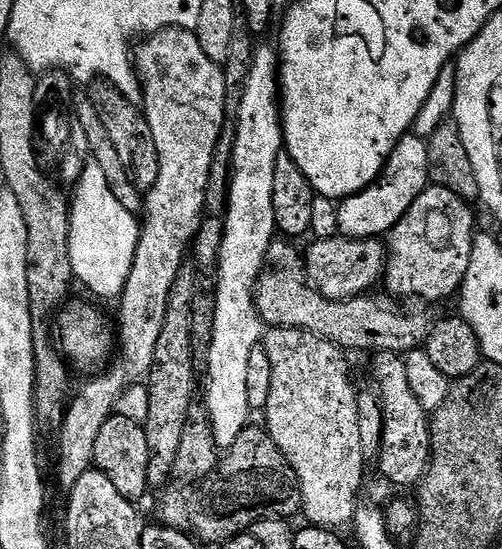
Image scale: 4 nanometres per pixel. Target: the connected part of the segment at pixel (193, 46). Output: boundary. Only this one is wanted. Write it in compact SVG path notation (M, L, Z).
M167 27L164 31L148 34L134 48L133 62L135 74L139 76L141 84L143 118L149 121L149 129L153 129L153 145L157 145L157 157L161 161L161 170L157 173L155 188L146 192L145 216L147 215L147 220L145 218L142 220L137 253L133 257L133 269L122 295L117 300L117 306L119 306L117 356L106 370L88 378L91 380L80 391L78 388L77 394L68 406L62 425L57 429L59 460L55 463L55 475L59 478L63 489L70 489L73 485L77 485L77 481L81 481L81 477L85 477L85 473L92 470L95 462L93 445L97 445L101 425L105 425L107 418L113 414L117 401L123 394L130 387L142 384L150 376L153 353L157 353L157 340L161 337L161 328L165 326L165 309L169 309L169 293L177 281L179 272L184 270L186 263L183 262L186 259L188 262L195 235L199 232L199 226L205 218L207 186L209 173L213 169L213 157L221 133L229 123L227 78L223 75L222 66L212 61L203 52L201 41L195 35L194 30L186 27Z

